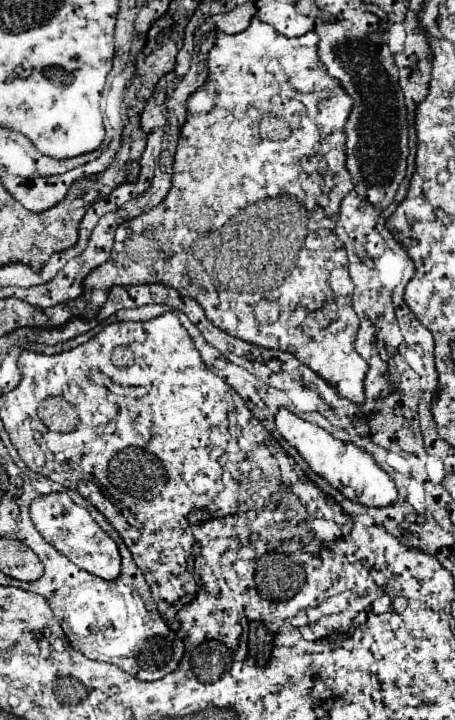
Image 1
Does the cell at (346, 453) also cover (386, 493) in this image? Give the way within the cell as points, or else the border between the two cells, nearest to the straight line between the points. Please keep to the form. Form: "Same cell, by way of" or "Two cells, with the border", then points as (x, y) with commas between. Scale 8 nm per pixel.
Same cell, by way of (365, 473)

